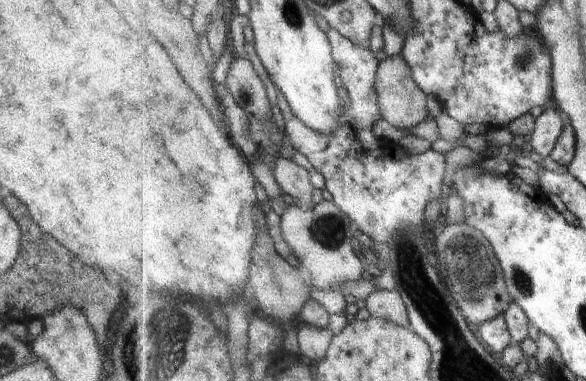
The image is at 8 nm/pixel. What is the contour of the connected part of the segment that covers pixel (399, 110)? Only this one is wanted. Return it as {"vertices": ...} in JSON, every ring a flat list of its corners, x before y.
{"vertices":[[403,55,386,57,379,66,377,89,381,98,381,107,386,120,403,131,428,121,432,115,428,106,428,94,414,80,413,68]]}

